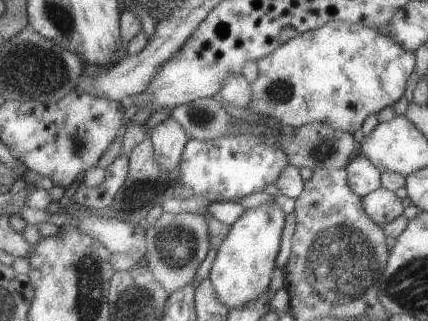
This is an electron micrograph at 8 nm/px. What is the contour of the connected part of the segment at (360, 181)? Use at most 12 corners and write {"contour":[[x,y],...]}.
{"contour":[[363,154],[346,176],[360,197],[382,187],[382,173]]}

